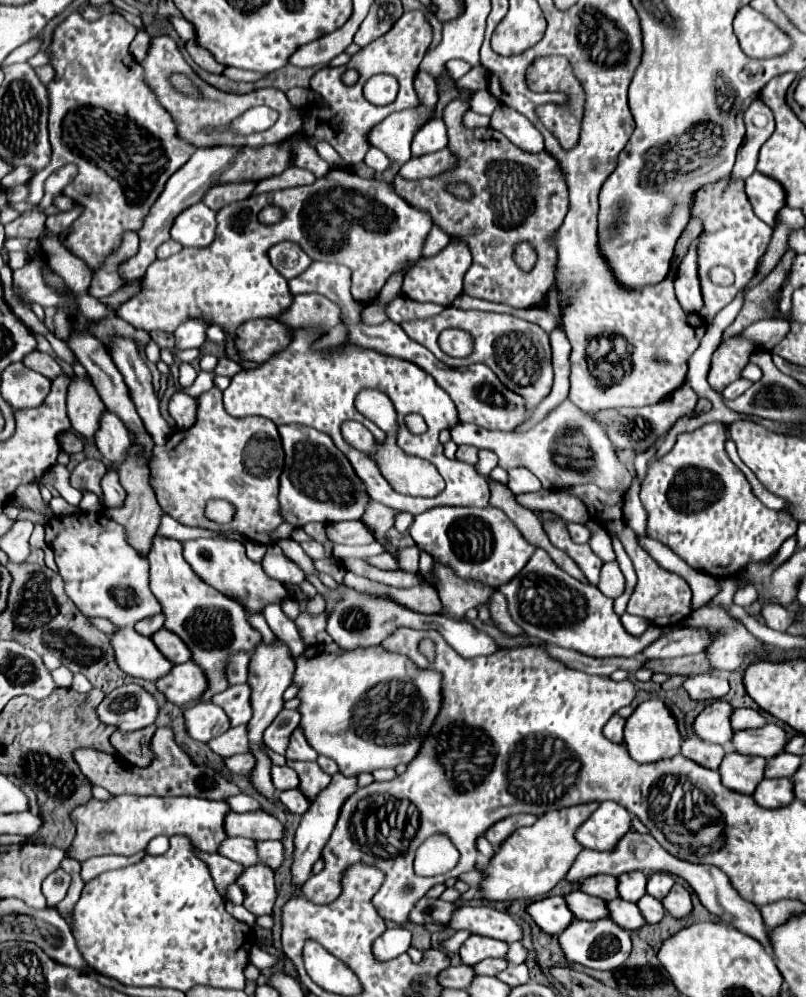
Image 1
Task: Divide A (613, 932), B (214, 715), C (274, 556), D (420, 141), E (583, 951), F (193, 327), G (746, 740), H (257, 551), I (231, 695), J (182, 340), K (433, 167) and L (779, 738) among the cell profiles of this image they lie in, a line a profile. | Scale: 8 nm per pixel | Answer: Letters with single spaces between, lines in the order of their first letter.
A E
B
C
D
F J
G L
H
I
K

